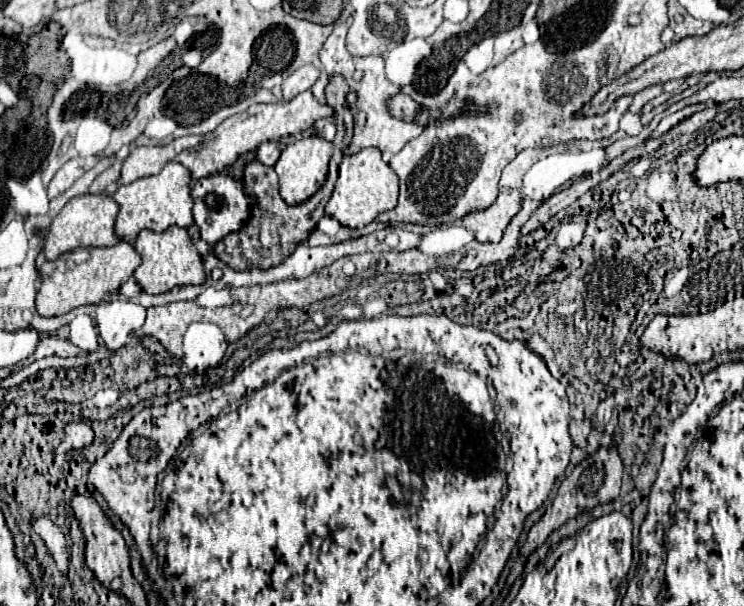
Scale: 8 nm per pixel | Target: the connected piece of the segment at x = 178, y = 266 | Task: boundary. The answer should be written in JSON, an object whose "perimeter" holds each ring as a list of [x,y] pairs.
{"perimeter":[[[177,225],[167,227],[161,233],[145,229],[137,235],[135,249],[143,259],[143,263],[135,271],[135,279],[147,293],[165,293],[179,285],[203,285],[207,279],[201,255],[187,235],[187,229],[181,229]]]}

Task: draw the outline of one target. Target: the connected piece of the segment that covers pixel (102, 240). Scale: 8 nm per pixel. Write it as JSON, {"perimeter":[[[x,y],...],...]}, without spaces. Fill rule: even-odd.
{"perimeter":[[[79,195],[67,201],[67,205],[61,209],[61,213],[53,219],[47,239],[45,239],[45,259],[53,261],[63,253],[69,253],[77,247],[111,247],[117,245],[121,239],[115,233],[115,219],[119,213],[119,205],[109,195]]]}

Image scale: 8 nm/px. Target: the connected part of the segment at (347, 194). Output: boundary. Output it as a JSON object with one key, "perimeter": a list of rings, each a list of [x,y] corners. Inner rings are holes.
{"perimeter":[[[367,147],[355,155],[343,157],[339,165],[339,179],[335,183],[335,191],[327,203],[325,213],[335,217],[341,225],[351,229],[363,229],[371,223],[379,213],[389,211],[397,205],[399,199],[399,177],[383,161],[381,151],[377,147]]]}

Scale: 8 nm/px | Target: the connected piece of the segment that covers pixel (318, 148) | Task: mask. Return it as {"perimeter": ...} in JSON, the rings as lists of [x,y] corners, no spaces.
{"perimeter":[[[317,135],[303,137],[283,149],[281,159],[275,165],[275,171],[279,175],[279,193],[287,205],[299,205],[307,201],[313,193],[317,193],[323,187],[329,173],[329,161],[331,161],[333,149],[335,147],[331,141],[325,141],[323,137],[317,137]]]}

